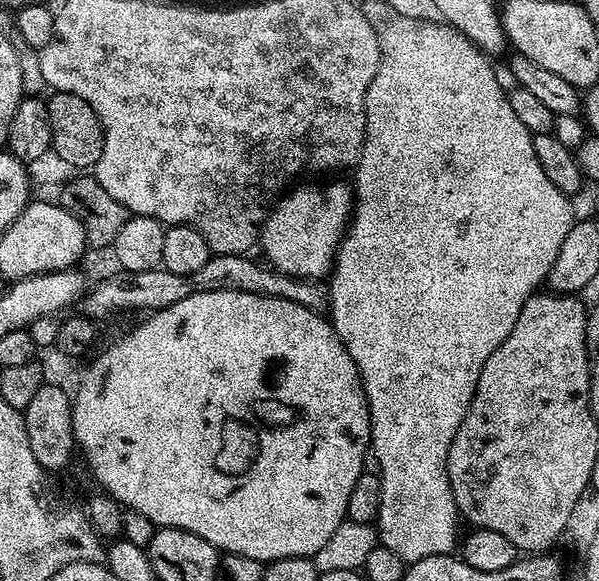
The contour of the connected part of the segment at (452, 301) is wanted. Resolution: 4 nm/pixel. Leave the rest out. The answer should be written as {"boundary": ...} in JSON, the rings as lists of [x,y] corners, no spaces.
{"boundary":[[[406,17],[393,20],[380,33],[380,66],[370,83],[370,87],[366,91],[366,99],[364,100],[364,146],[360,152],[360,160],[354,166],[354,174],[356,173],[356,183],[354,182],[354,212],[351,214],[350,224],[345,228],[343,237],[336,249],[335,264],[330,272],[330,280],[332,279],[332,282],[329,280],[326,286],[330,302],[332,330],[340,337],[340,342],[346,347],[350,359],[354,359],[354,363],[358,367],[360,382],[364,385],[364,394],[368,400],[368,413],[372,417],[372,443],[370,449],[374,457],[376,453],[376,461],[380,464],[380,469],[378,468],[380,509],[377,511],[374,522],[375,528],[378,530],[378,541],[379,544],[384,545],[390,551],[394,551],[394,555],[401,557],[404,562],[411,563],[421,561],[427,557],[433,557],[434,555],[451,554],[455,550],[452,549],[455,545],[457,548],[456,521],[458,522],[458,510],[456,508],[456,500],[452,494],[452,488],[450,487],[450,479],[448,478],[450,443],[454,439],[454,435],[458,431],[458,427],[470,407],[472,396],[478,383],[478,375],[482,371],[486,359],[510,335],[510,331],[514,327],[514,323],[518,323],[518,315],[522,311],[524,304],[528,302],[529,297],[545,284],[548,273],[552,269],[554,259],[558,255],[566,235],[572,230],[574,216],[572,217],[572,205],[568,202],[571,201],[569,194],[562,192],[558,187],[554,187],[554,183],[550,183],[550,179],[546,179],[546,171],[542,171],[542,167],[538,163],[538,155],[534,155],[533,134],[529,133],[526,127],[522,127],[522,122],[518,119],[518,115],[514,115],[514,107],[510,107],[506,96],[506,89],[500,86],[500,81],[496,78],[496,73],[492,70],[491,63],[488,62],[491,60],[481,53],[475,45],[470,44],[457,29],[453,29],[452,26],[445,25],[439,20],[419,21],[416,18]]]}

